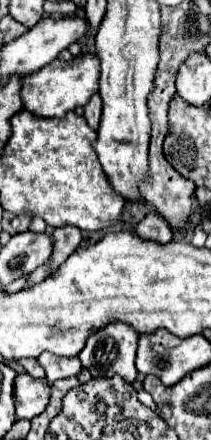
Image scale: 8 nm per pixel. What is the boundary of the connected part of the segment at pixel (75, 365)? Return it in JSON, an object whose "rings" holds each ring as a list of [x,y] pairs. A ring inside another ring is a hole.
{"rings":[[[43,352],[39,358],[39,364],[43,366],[45,374],[47,374],[47,382],[53,384],[59,378],[67,378],[67,376],[77,376],[81,370],[81,362],[79,358],[57,358],[49,352]]]}

